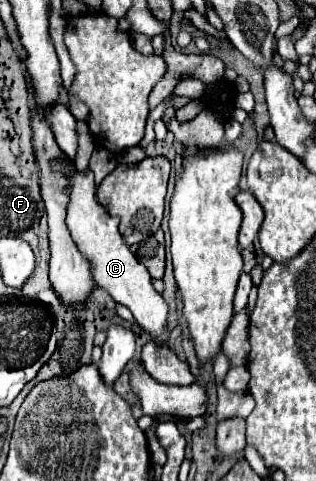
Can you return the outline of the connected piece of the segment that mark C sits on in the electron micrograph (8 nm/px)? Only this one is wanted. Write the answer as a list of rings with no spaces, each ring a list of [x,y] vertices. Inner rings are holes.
[[[67,160],[67,168],[71,168],[71,202],[67,208],[67,226],[75,242],[79,244],[79,250],[91,260],[93,264],[93,276],[97,286],[107,290],[115,302],[127,306],[135,322],[145,330],[151,340],[157,346],[165,346],[169,336],[167,336],[167,302],[163,296],[153,288],[151,276],[147,268],[131,254],[129,246],[121,238],[117,226],[119,220],[115,220],[111,214],[105,212],[105,208],[95,200],[95,180],[93,172],[87,170],[85,174],[79,174],[73,166],[73,162]]]

